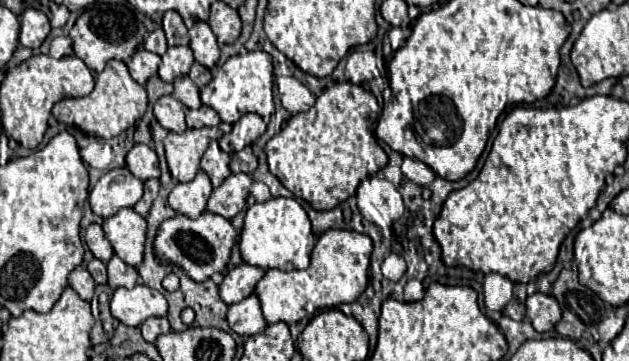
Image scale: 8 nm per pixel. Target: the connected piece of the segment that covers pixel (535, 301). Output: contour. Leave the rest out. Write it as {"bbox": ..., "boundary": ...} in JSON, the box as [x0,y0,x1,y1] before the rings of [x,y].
{"bbox":[526,293,560,333],"boundary":[[[534,293],[526,299],[526,313],[538,333],[554,329],[560,321],[560,305],[552,295]]]}

